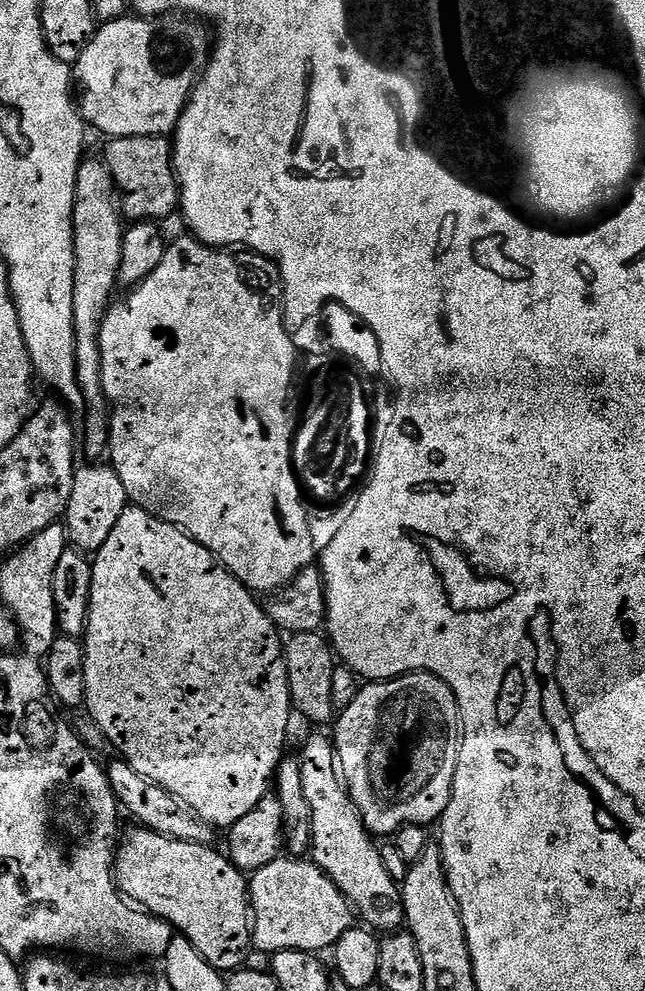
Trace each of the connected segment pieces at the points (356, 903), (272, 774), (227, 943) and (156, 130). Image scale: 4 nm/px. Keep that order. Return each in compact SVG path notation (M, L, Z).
M312 736L304 744L300 760L302 790L310 802L312 815L312 847L310 859L332 879L334 886L352 903L355 915L360 916L369 929L391 934L405 927L404 903L400 897L401 885L390 878L382 866L381 845L377 843L362 822L354 802L348 796L336 763L336 750L331 739Z
M129 506L124 509L122 518L118 518L118 522L114 525L114 531L111 532L110 538L106 538L106 546L102 546L94 553L92 560L92 586L90 590L90 614L88 615L88 625L82 637L82 643L86 650L86 698L84 699L84 708L87 715L102 730L105 741L109 745L112 744L117 748L119 755L134 770L138 770L138 774L142 774L142 778L146 778L150 782L154 782L162 790L166 790L170 794L174 794L180 799L184 807L191 810L202 822L211 824L213 829L227 830L234 826L234 822L238 822L238 818L243 818L245 814L250 814L250 810L254 810L254 806L258 806L258 802L262 802L264 796L269 795L270 789L273 787L276 779L276 770L280 766L281 760L285 759L284 743L288 740L288 727L292 724L292 716L294 717L294 709L292 706L292 695L290 694L290 682L286 674L286 666L284 665L284 649L285 645L280 644L281 633L278 631L271 618L268 617L265 609L262 607L261 601L256 601L257 597L249 590L248 587L238 577L233 576L210 550L203 548L198 541L190 538L188 533L182 528L175 528L173 524L167 524L165 520L160 520L157 516L151 516L145 508Z
M132 826L123 833L116 849L114 875L116 886L133 905L156 916L165 925L173 924L175 931L193 944L210 964L223 974L231 974L243 967L248 956L248 948L253 947L252 918L250 915L250 880L240 869L235 868L223 851L215 852L215 847L194 842L182 842L166 838L149 828Z
M131 15L122 17L120 20L110 20L101 23L97 27L96 33L92 36L91 42L82 50L82 58L74 66L74 88L78 93L78 107L84 123L89 129L97 128L104 135L104 138L119 138L121 136L168 136L175 133L176 124L180 120L180 115L184 113L188 99L192 96L192 91L196 88L196 83L204 75L204 70L208 66L210 59L210 28L203 19L200 18L168 18L163 21L164 32L159 28L157 21L152 18L135 18Z

